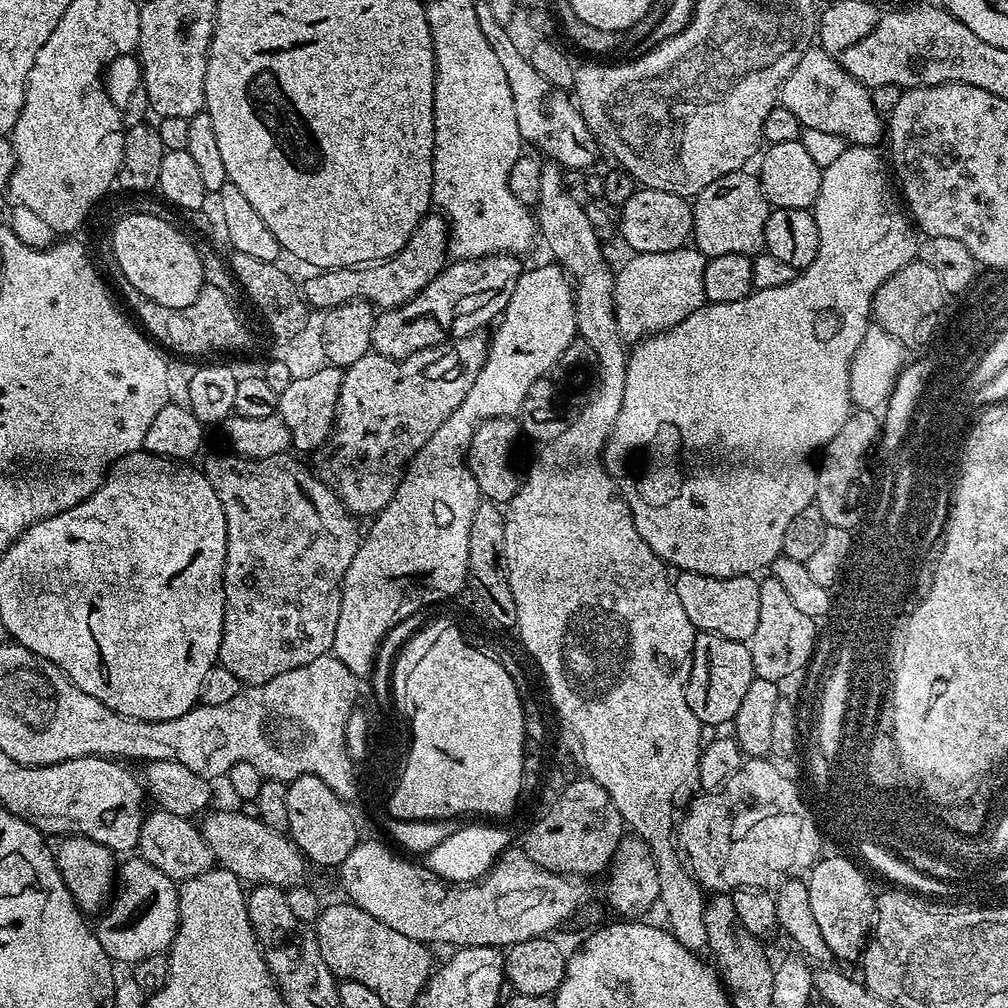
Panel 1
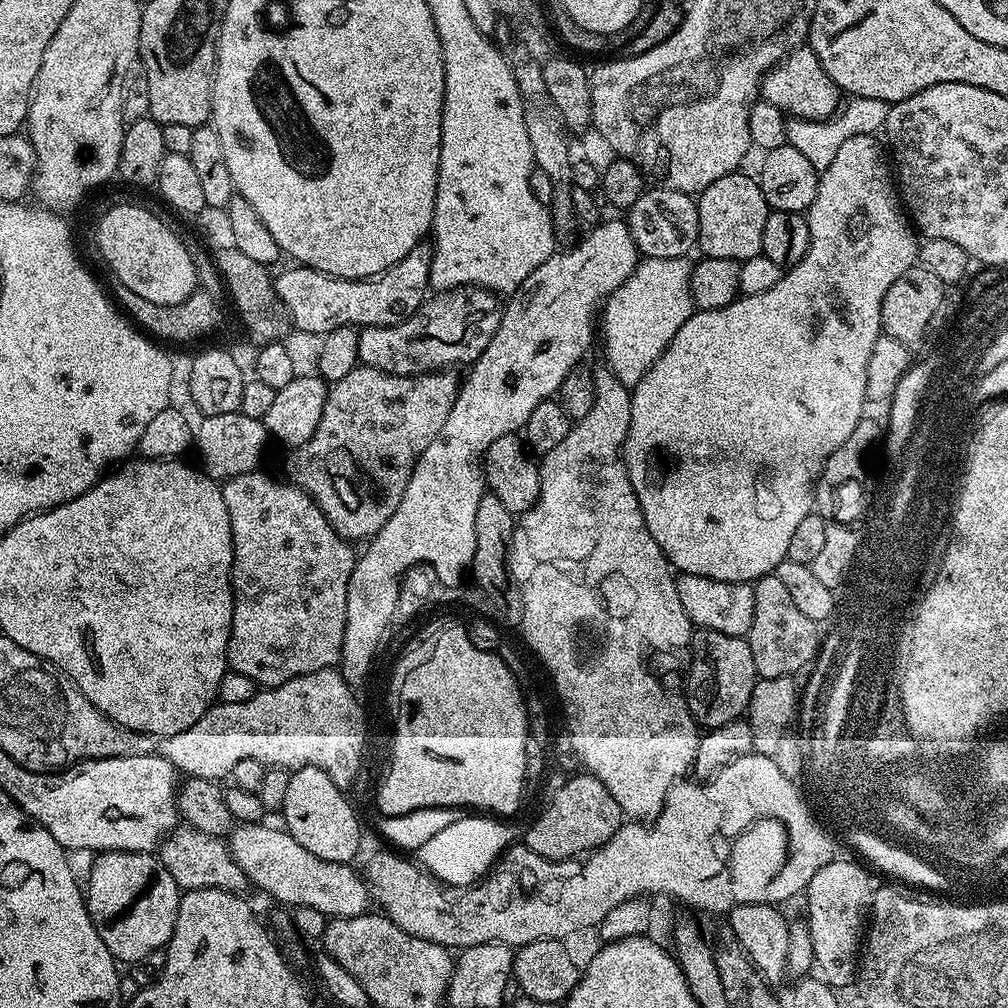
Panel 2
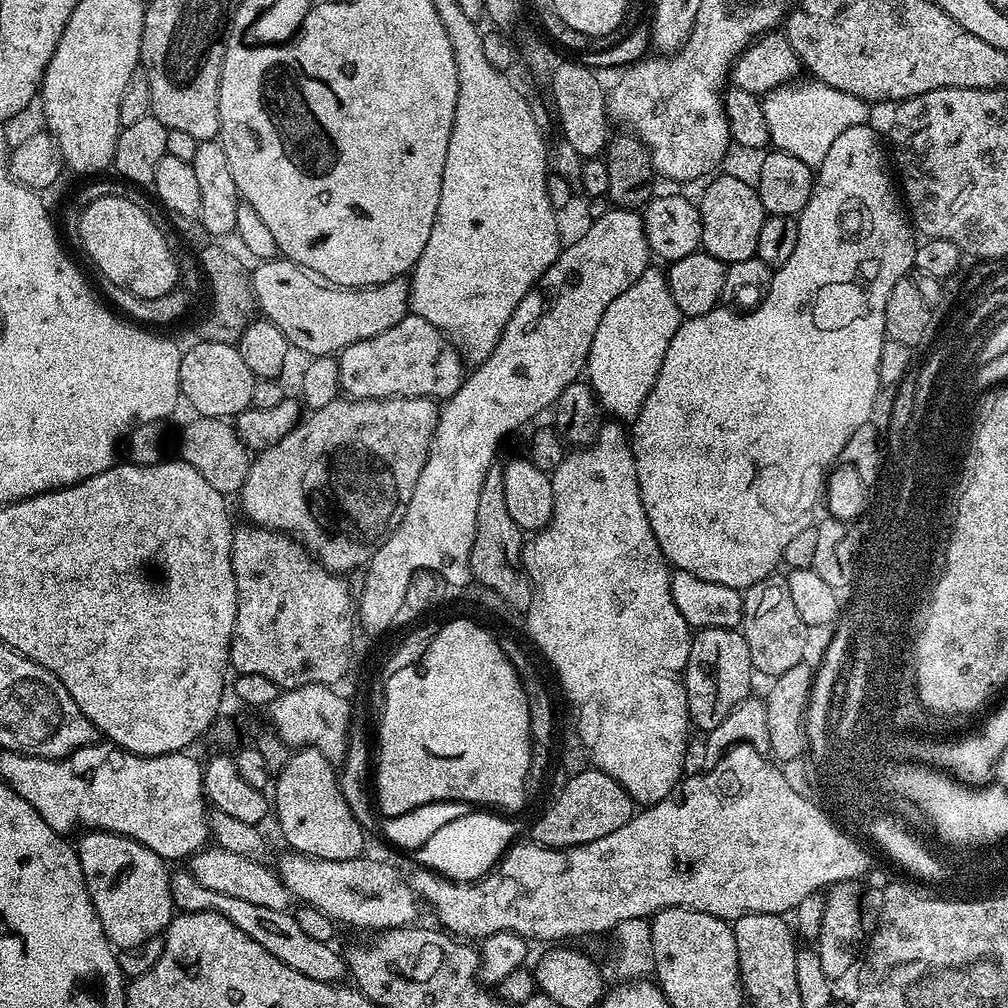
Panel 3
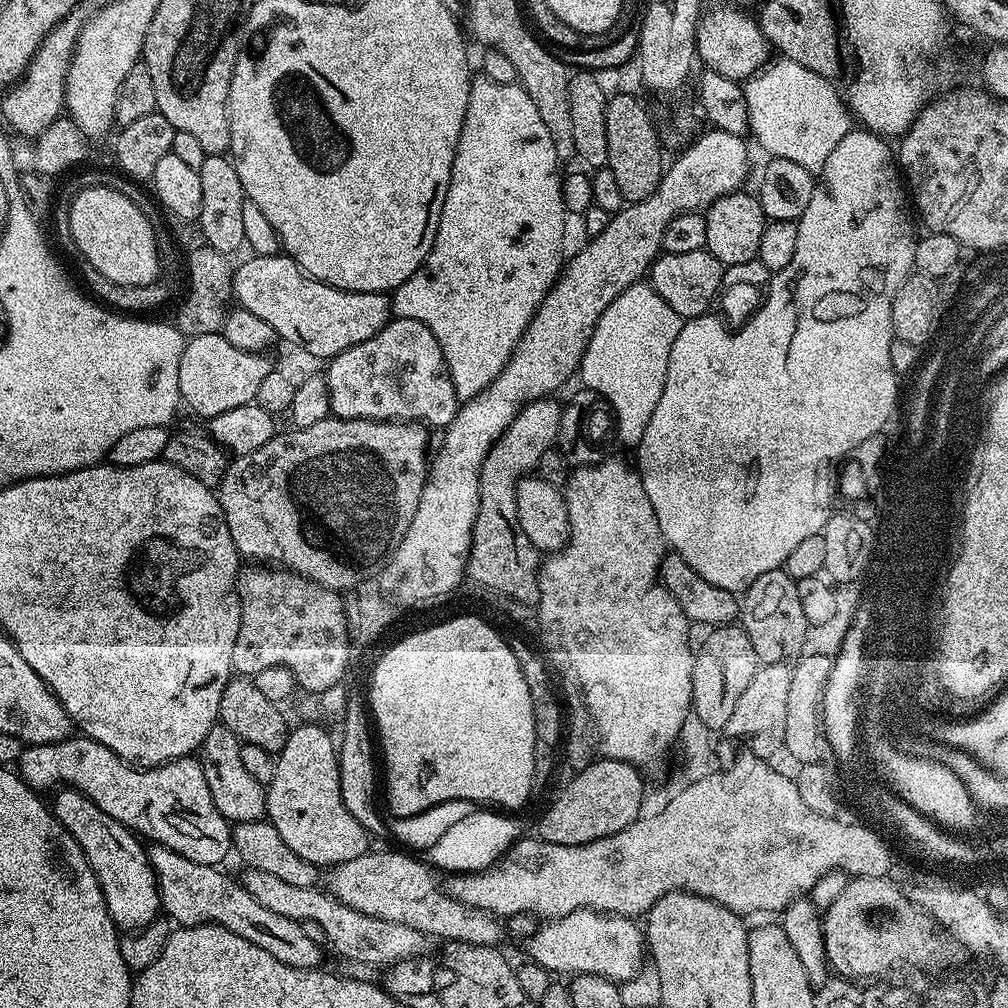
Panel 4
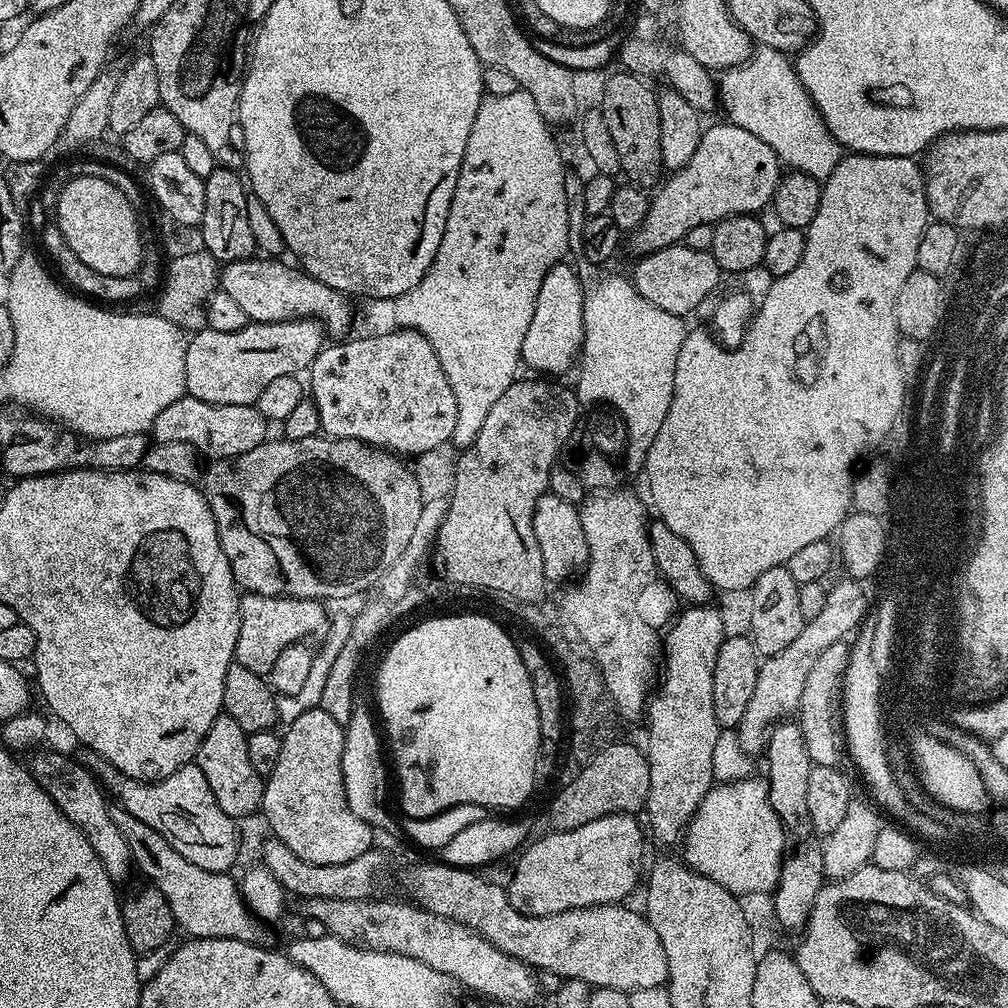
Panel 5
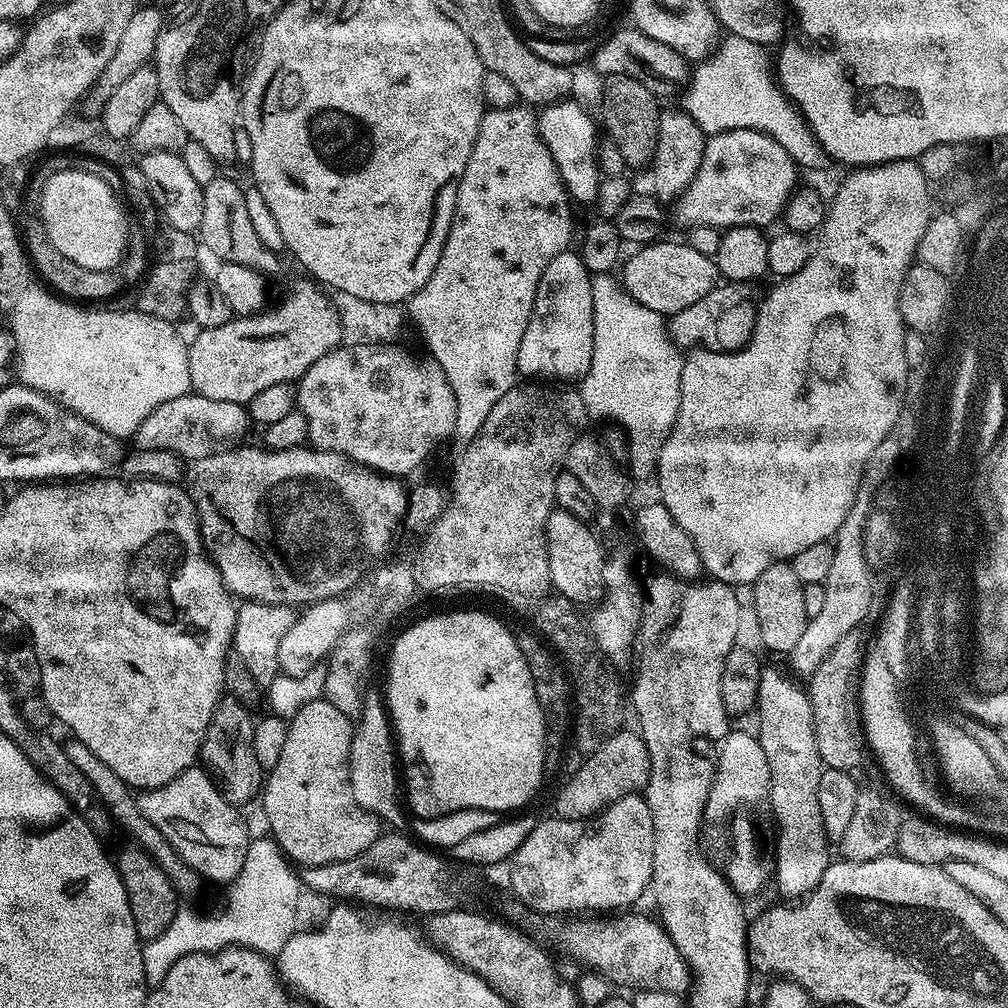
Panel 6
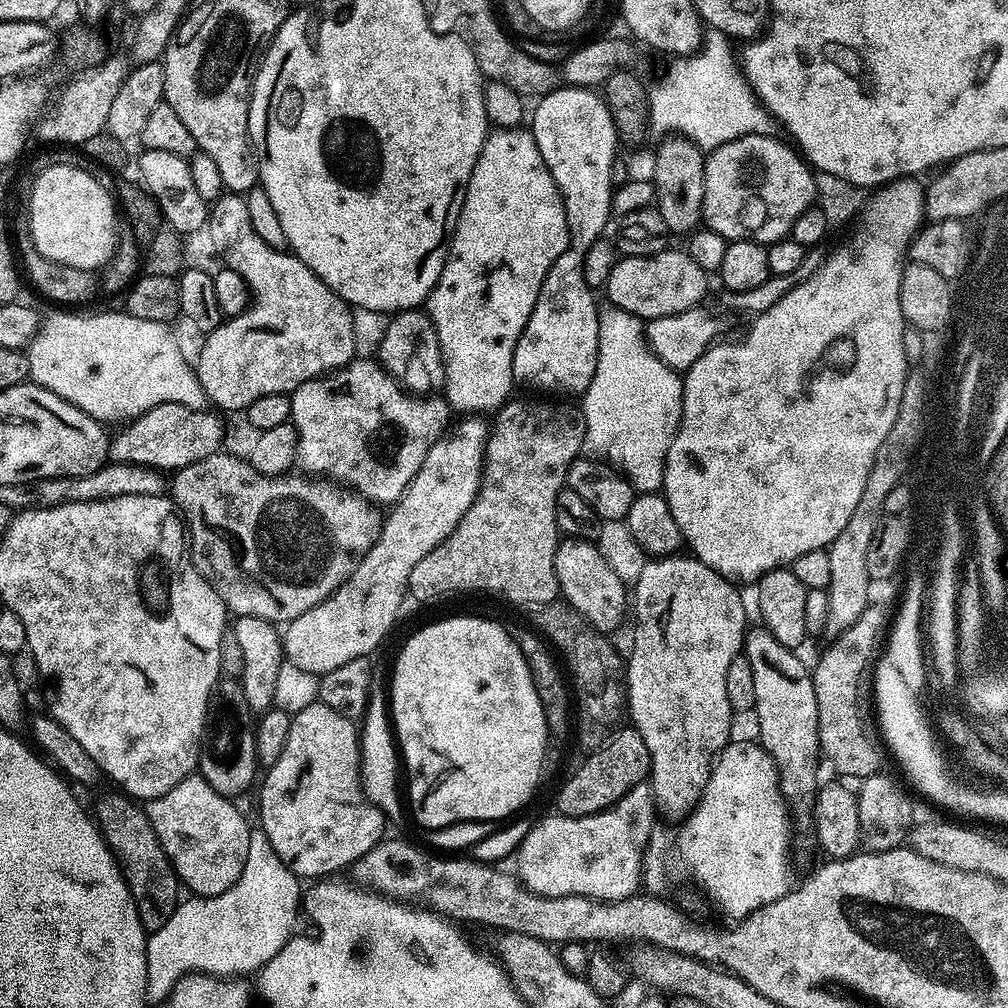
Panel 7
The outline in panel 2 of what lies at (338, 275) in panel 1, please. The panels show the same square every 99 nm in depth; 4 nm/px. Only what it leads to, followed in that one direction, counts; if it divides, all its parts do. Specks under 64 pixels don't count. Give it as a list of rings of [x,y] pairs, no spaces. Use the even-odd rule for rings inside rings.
[[[421,242],[402,258],[402,262],[394,262],[384,272],[376,276],[369,276],[366,280],[347,280],[341,276],[328,276],[325,272],[319,272],[317,268],[303,266],[291,266],[281,276],[275,277],[276,293],[284,309],[288,311],[288,319],[297,329],[310,331],[312,334],[323,337],[325,332],[332,332],[335,328],[359,326],[360,328],[381,328],[402,322],[410,318],[420,309],[430,292],[428,279],[430,278],[430,266],[434,248],[431,243]]]

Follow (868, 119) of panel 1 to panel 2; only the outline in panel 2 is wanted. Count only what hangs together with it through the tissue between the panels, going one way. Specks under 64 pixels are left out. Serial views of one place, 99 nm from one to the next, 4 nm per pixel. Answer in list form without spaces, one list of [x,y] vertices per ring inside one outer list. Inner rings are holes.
[[[807,46],[795,48],[786,59],[765,74],[760,82],[759,95],[798,120],[827,120],[836,115],[842,104],[840,87],[832,81],[830,74],[826,74],[826,70],[822,70],[822,62],[818,62],[814,50]]]

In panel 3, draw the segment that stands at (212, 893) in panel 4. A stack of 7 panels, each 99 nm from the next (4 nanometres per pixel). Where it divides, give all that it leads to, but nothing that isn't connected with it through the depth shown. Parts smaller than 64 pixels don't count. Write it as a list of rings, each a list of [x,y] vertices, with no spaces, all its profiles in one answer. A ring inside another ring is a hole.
[[[173,871],[172,903],[180,912],[217,912],[222,914],[238,930],[244,934],[250,934],[262,950],[270,950],[278,962],[286,962],[290,970],[298,970],[298,974],[306,974],[306,978],[314,978],[314,982],[326,982],[338,984],[346,976],[346,960],[343,955],[335,952],[335,947],[326,942],[314,942],[314,938],[308,937],[298,927],[295,915],[291,911],[269,910],[267,906],[253,906],[251,902],[245,902],[242,898],[230,898],[226,894],[218,894],[214,890],[206,890],[191,874],[191,871]],[[344,976],[344,977],[343,977]]]

